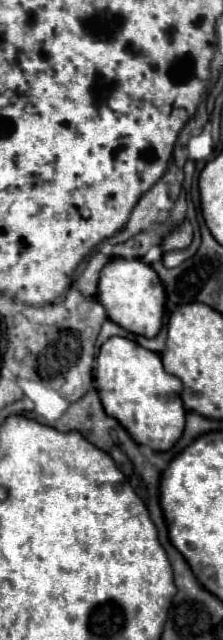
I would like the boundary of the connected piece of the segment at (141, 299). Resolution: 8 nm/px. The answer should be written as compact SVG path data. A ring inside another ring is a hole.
M113 258L101 270L99 280L99 296L105 306L109 320L117 322L125 330L153 338L163 324L163 308L165 308L165 288L157 272L139 258Z

